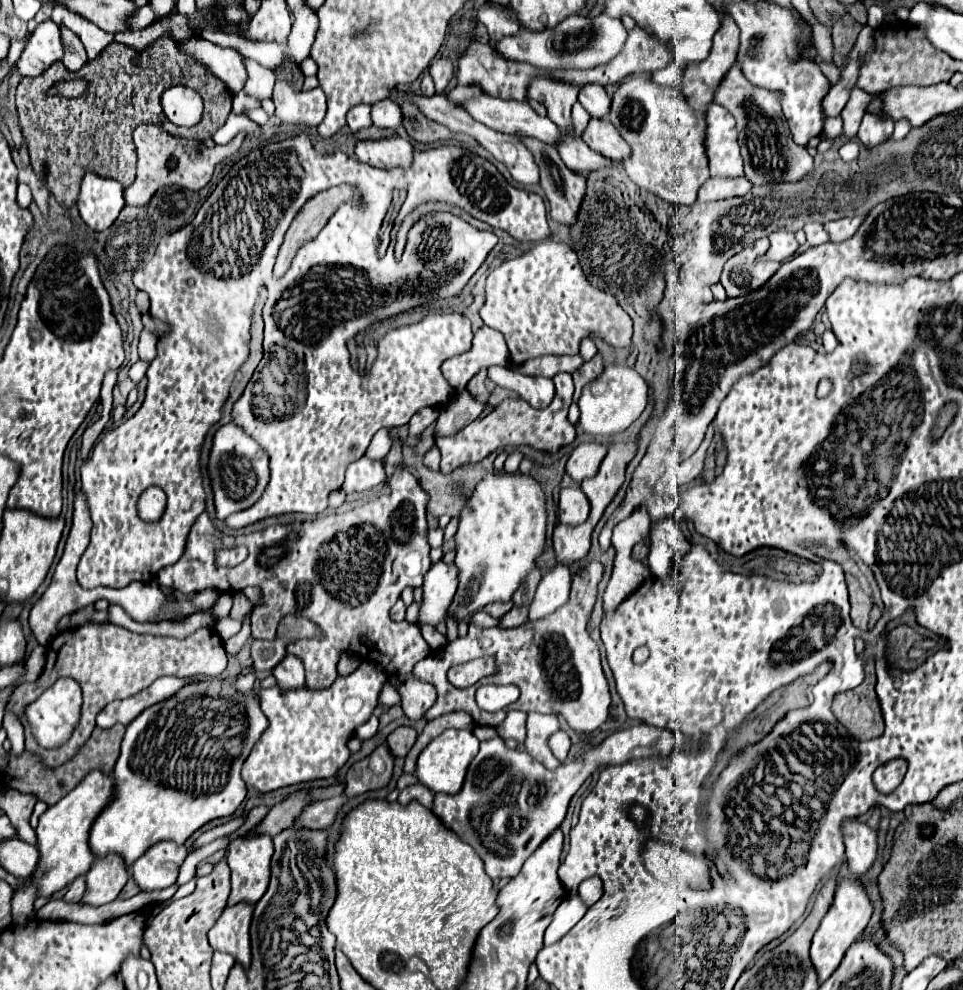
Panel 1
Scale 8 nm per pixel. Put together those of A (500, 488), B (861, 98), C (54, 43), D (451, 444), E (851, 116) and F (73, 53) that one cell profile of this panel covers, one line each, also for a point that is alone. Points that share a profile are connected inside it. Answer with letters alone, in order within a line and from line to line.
A
B E
C
D
F

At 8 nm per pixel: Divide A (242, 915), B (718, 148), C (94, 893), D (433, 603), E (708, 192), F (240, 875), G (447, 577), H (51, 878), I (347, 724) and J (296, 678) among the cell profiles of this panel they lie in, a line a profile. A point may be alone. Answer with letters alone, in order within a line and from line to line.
A
B
C
D G
E
F
H
I
J

